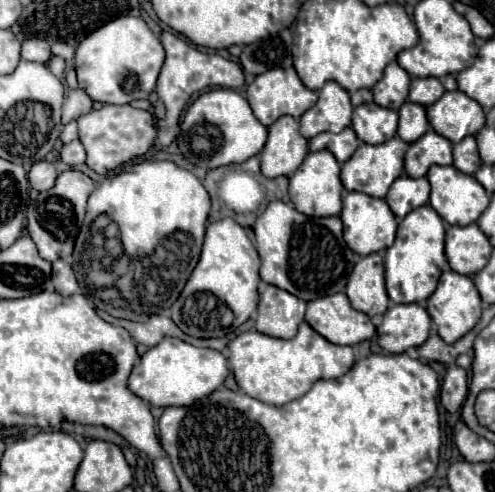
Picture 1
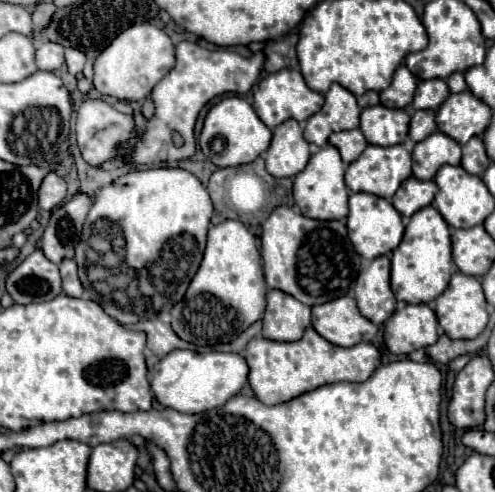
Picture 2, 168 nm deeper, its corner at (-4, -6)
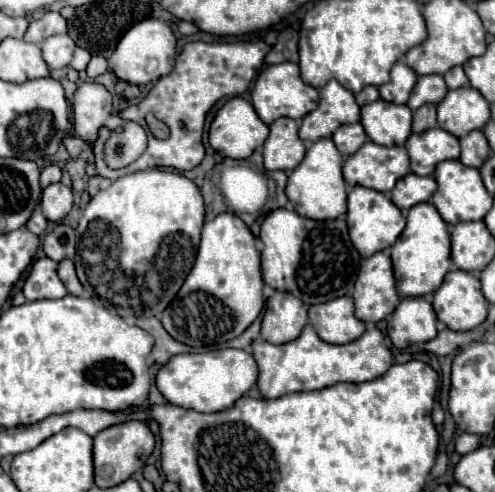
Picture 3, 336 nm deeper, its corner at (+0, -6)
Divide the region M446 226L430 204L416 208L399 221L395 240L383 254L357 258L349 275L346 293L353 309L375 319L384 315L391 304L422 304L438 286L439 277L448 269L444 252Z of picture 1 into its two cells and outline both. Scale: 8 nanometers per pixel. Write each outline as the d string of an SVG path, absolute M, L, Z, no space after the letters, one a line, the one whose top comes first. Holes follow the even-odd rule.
M430 204L416 208L399 221L395 240L383 252L384 278L391 304L422 304L438 286L439 277L448 269L444 252L446 226Z
M373 253L357 258L344 290L353 309L375 319L390 308L384 278L383 254Z

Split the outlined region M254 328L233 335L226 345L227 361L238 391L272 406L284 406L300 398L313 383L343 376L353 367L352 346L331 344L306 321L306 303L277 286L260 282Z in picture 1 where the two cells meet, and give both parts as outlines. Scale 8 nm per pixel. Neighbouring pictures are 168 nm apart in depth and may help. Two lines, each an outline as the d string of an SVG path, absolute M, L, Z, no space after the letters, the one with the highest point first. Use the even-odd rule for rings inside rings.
M265 281L260 284L254 328L272 338L294 338L299 325L304 321L306 303L277 286L266 284Z
M306 321L299 325L294 338L272 338L252 328L231 336L226 349L228 367L239 386L238 391L272 406L284 406L300 398L317 380L340 378L355 361L352 346L331 344Z

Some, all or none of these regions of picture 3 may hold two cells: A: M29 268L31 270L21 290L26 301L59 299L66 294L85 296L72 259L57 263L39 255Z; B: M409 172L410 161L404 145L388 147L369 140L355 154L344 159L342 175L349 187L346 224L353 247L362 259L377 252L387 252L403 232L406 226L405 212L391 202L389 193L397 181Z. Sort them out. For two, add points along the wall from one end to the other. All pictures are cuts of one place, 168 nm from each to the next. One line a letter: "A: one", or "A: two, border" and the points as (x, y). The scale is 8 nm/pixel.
A: two, border (58, 263), (56, 272), (68, 293)
B: two, border (349, 188), (353, 185), (362, 185), (366, 188), (388, 194)

